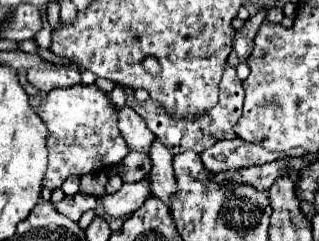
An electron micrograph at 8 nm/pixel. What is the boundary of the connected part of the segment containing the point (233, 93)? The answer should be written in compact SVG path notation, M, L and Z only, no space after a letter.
M227 65L225 67L225 73L221 77L221 87L219 87L219 103L217 107L213 107L209 113L205 113L203 117L195 119L195 121L177 121L177 119L171 119L163 107L149 99L145 103L137 103L135 97L133 97L133 89L127 89L127 105L133 107L147 123L147 127L155 133L155 137L173 153L183 153L183 151L195 151L195 153L201 153L205 149L209 149L211 145L215 145L219 139L233 139L235 133L233 133L233 125L237 123L237 119L241 117L241 109L243 109L243 97L245 97L245 89L243 89L243 83L241 79L237 77L235 73L235 67Z

